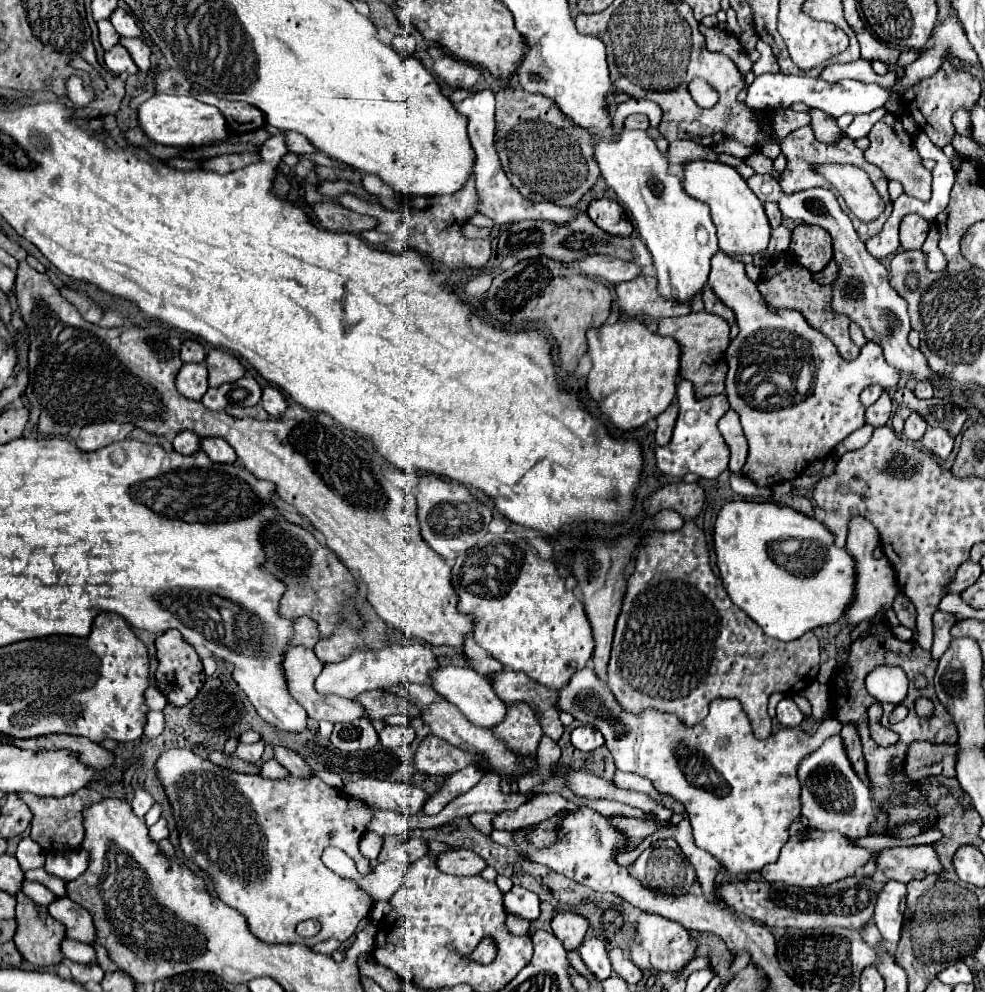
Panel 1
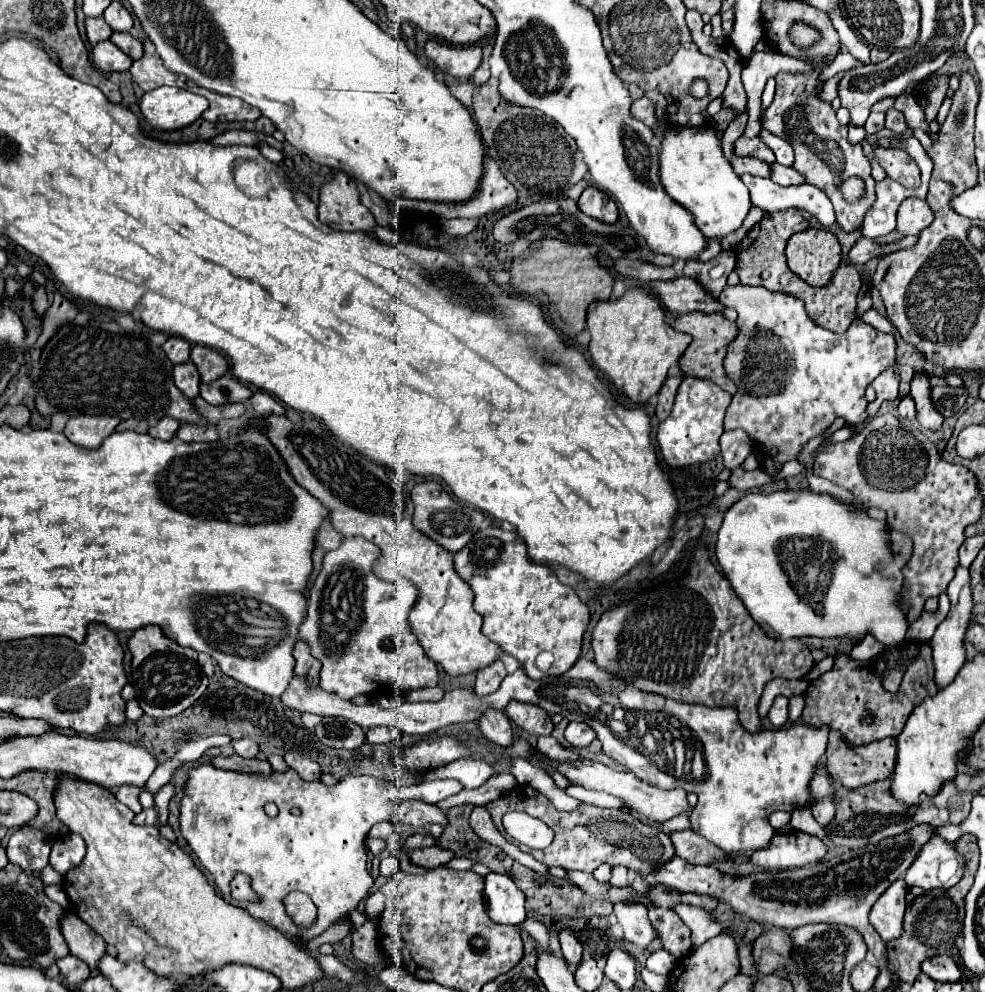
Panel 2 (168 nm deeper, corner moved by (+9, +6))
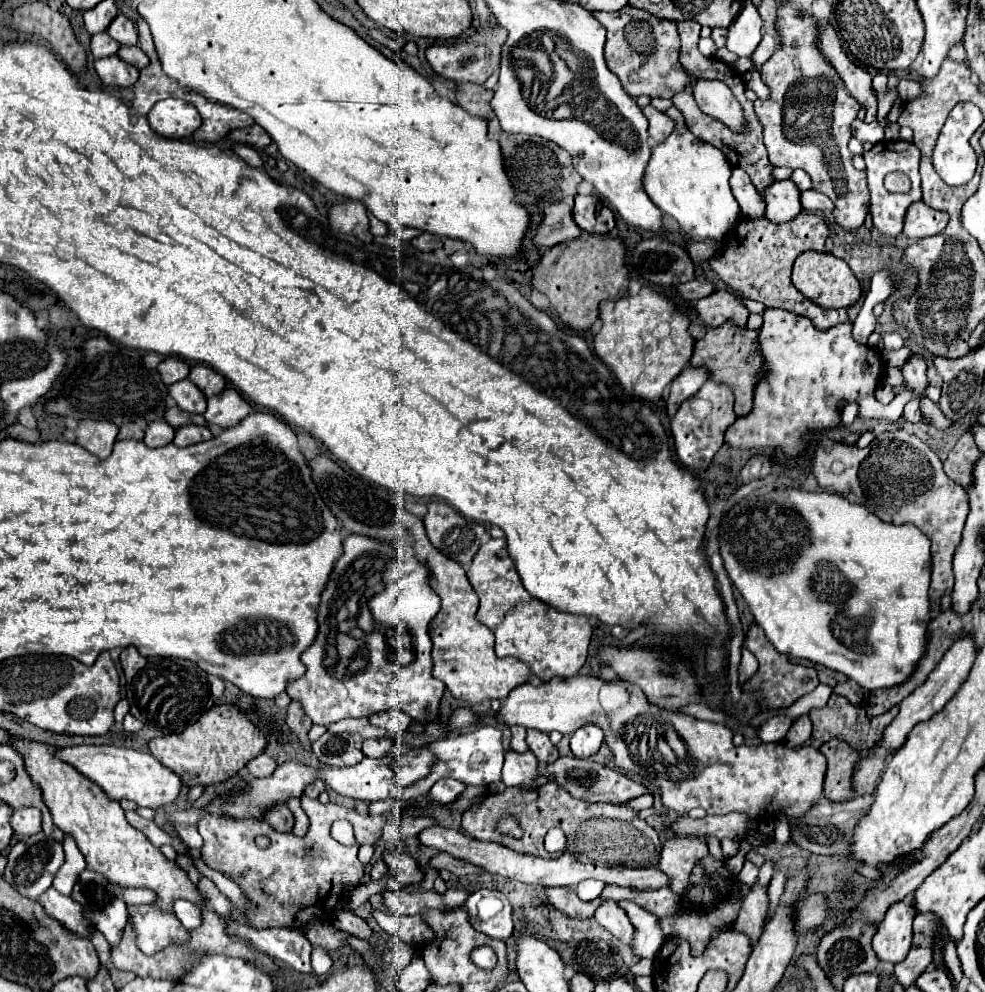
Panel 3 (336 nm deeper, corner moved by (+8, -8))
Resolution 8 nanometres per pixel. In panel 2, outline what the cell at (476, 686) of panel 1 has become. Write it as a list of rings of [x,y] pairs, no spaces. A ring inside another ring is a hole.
[[[487,712],[487,716],[483,720],[479,720],[481,732],[485,734],[485,738],[489,738],[491,742],[509,748],[513,744],[513,732],[511,732],[511,722],[507,718],[505,712]]]

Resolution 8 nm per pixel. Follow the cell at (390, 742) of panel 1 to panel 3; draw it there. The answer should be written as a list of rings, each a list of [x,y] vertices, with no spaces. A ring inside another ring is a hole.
[[[374,738],[374,740],[364,740],[362,744],[362,752],[368,756],[368,758],[382,758],[386,754],[392,752],[392,746],[394,742],[390,738]]]

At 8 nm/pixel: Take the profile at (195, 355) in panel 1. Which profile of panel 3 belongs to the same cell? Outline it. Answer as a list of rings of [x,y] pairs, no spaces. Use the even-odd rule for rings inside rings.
[[[164,358],[160,364],[158,364],[158,372],[162,376],[162,382],[164,384],[174,384],[174,382],[180,382],[188,376],[190,372],[190,364],[184,362],[182,358]]]

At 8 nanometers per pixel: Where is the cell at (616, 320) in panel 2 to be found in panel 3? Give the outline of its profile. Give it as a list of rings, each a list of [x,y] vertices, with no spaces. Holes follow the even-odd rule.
[[[642,288],[636,296],[626,296],[616,302],[604,300],[600,304],[600,320],[602,330],[594,336],[594,354],[612,370],[628,394],[644,402],[658,402],[664,388],[680,374],[670,384],[670,398],[666,402],[668,418],[708,380],[704,368],[686,368],[694,348],[694,338],[688,334],[690,320],[684,312],[676,310],[666,294]]]

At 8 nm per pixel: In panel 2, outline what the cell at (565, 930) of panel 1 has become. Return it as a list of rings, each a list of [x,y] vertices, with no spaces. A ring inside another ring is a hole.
[[[567,928],[561,930],[559,940],[561,940],[561,952],[563,952],[563,958],[565,958],[569,964],[577,966],[577,964],[581,962],[581,958],[583,958],[583,948],[581,948],[579,940],[577,940],[577,938],[573,936],[573,932],[567,930]]]

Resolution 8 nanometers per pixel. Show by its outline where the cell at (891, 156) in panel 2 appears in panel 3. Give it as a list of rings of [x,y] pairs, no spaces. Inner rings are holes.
[[[900,172],[888,174],[888,178],[884,180],[884,186],[886,186],[888,192],[900,192],[900,194],[906,194],[910,190],[908,176],[906,174],[900,174]]]

